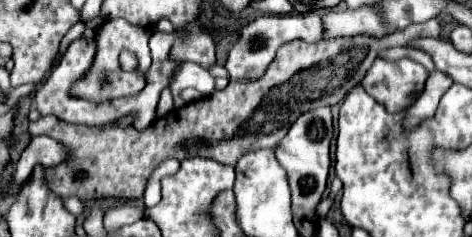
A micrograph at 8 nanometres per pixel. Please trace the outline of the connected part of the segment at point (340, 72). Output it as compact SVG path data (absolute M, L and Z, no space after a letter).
M429 20L423 24L413 24L407 26L405 30L397 30L391 36L385 38L369 38L369 36L353 36L353 38L339 38L333 42L305 42L305 40L293 40L287 42L279 48L277 60L267 68L267 72L263 74L263 78L259 80L237 80L237 82L229 82L227 88L213 92L207 98L201 98L197 102L189 102L183 108L175 108L171 110L167 116L157 118L149 128L145 128L143 132L135 130L133 126L129 128L115 128L115 126L105 126L105 130L97 130L97 128L89 128L89 126L75 126L75 124L67 124L55 116L43 116L37 122L30 122L29 136L35 138L42 134L47 134L59 142L63 142L65 146L69 146L73 150L73 156L55 168L45 168L45 184L49 188L55 190L57 196L79 196L81 200L91 200L91 198L141 198L143 190L146 188L147 178L149 174L157 168L157 164L165 158L177 158L177 160L185 160L185 158L193 158L193 156L201 156L201 158L213 158L221 164L229 164L235 166L239 156L243 156L247 150L259 150L259 148L275 148L275 144L287 134L289 126L299 118L299 114L305 114L309 110L321 108L321 106L335 106L339 104L347 92L351 88L355 88L363 76L365 70L373 64L373 60L377 58L377 54L381 50L387 48L395 48L395 46L405 46L411 40L417 38L437 38L441 34L439 22L437 20Z

